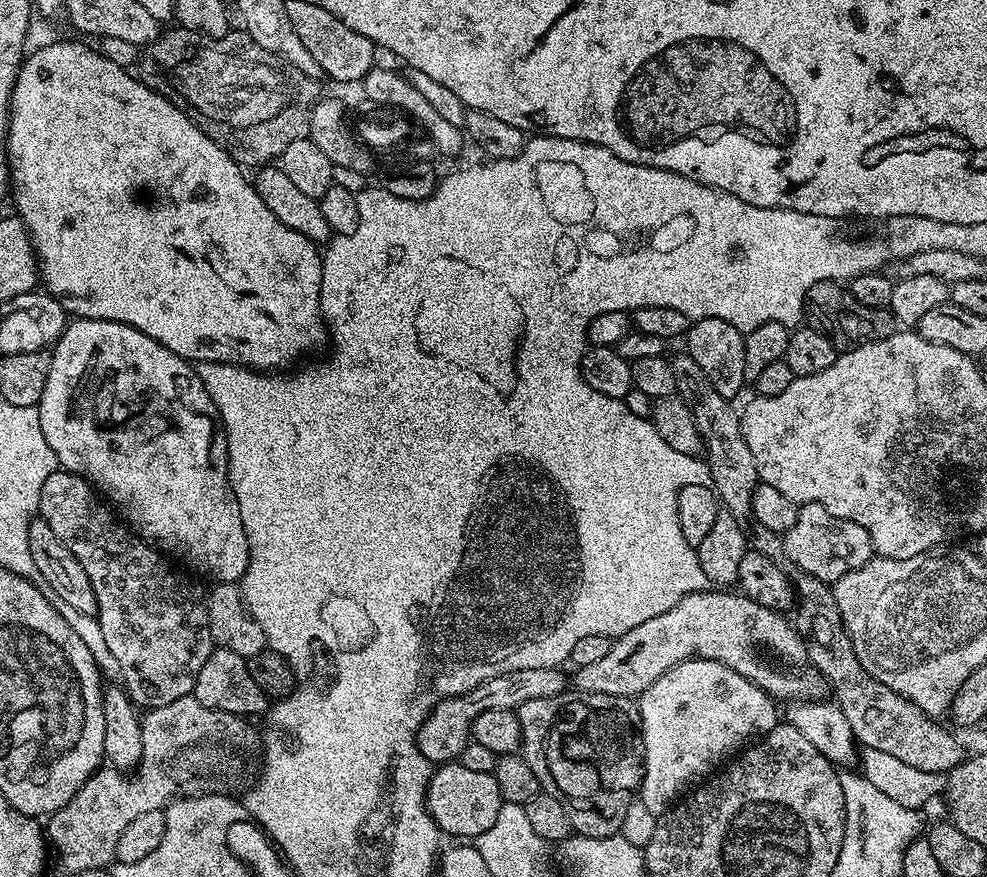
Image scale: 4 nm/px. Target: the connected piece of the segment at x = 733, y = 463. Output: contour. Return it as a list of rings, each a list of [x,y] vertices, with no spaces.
[[[687,354],[671,357],[670,363],[676,379],[676,391],[688,403],[694,422],[698,426],[698,434],[702,441],[702,452],[712,475],[711,487],[714,489],[719,503],[733,518],[741,522],[752,520],[752,499],[758,483],[754,454],[750,454],[750,446],[746,446],[746,438],[742,438],[740,412],[733,401],[722,398],[714,386],[702,374],[698,362]]]

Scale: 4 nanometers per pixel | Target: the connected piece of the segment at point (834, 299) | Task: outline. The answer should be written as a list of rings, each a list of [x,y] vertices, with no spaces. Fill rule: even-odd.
[[[834,280],[814,282],[806,294],[804,310],[807,323],[840,350],[855,348],[857,344],[869,344],[871,340],[881,340],[898,331],[896,320],[888,308],[862,306],[862,302],[854,298],[851,287]]]

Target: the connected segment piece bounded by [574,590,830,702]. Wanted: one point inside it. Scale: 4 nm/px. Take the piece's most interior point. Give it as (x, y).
(758, 642)

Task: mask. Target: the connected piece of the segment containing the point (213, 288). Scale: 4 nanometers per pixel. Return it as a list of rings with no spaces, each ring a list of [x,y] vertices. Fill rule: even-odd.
[[[60,40],[57,44],[42,45],[33,56],[32,53],[25,55],[24,65],[20,68],[14,86],[10,118],[8,119],[8,169],[12,175],[10,196],[11,199],[16,199],[14,212],[15,215],[20,217],[20,221],[26,226],[28,237],[32,239],[32,249],[36,252],[39,279],[42,281],[48,295],[53,296],[64,307],[64,311],[73,317],[82,320],[109,320],[110,322],[125,324],[134,330],[142,330],[142,334],[146,334],[146,338],[154,338],[154,342],[166,346],[166,350],[178,354],[183,360],[189,362],[241,364],[244,368],[250,368],[265,374],[271,373],[273,370],[287,369],[284,368],[287,364],[294,363],[299,356],[306,355],[311,348],[318,347],[322,342],[325,343],[326,329],[324,320],[320,317],[320,287],[322,286],[322,270],[324,269],[321,249],[312,243],[310,237],[298,234],[298,230],[290,230],[290,226],[278,222],[278,218],[274,218],[274,214],[270,214],[266,202],[262,202],[262,198],[258,198],[255,183],[249,177],[248,180],[244,177],[245,169],[236,163],[236,159],[228,153],[225,145],[211,140],[182,109],[174,106],[167,98],[162,94],[158,94],[150,86],[146,86],[143,80],[133,75],[129,69],[118,66],[118,62],[110,62],[110,58],[106,58],[95,47],[87,48],[86,45],[79,44],[76,40]]]

